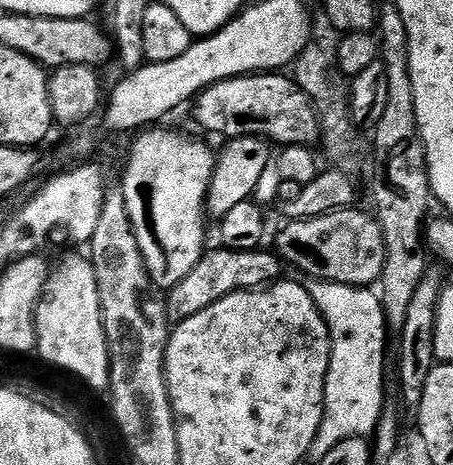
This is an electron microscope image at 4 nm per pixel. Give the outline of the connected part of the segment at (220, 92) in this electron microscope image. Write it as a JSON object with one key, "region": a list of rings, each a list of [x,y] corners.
{"region":[[[251,74],[234,76],[231,80],[221,80],[198,93],[192,101],[194,120],[206,132],[215,132],[221,138],[236,136],[261,136],[267,142],[278,146],[287,144],[313,145],[319,139],[318,116],[314,103],[301,89],[297,82],[286,74]]]}

